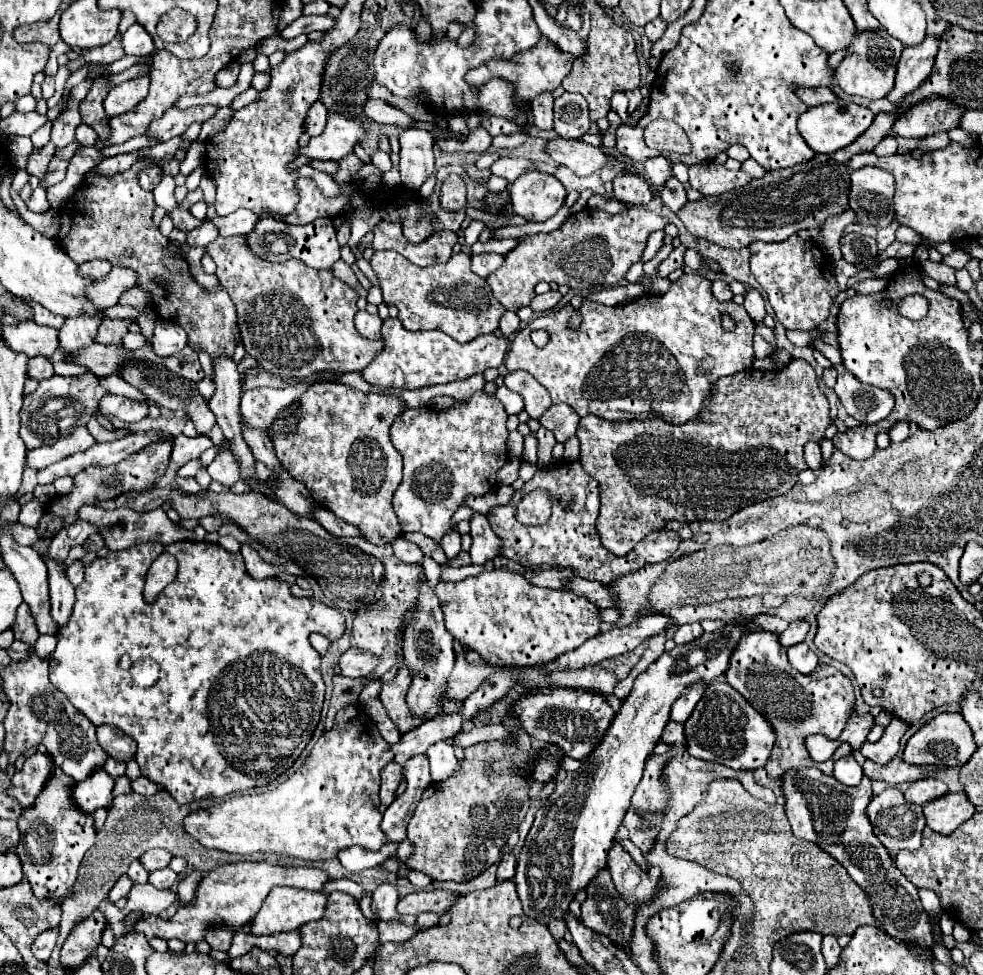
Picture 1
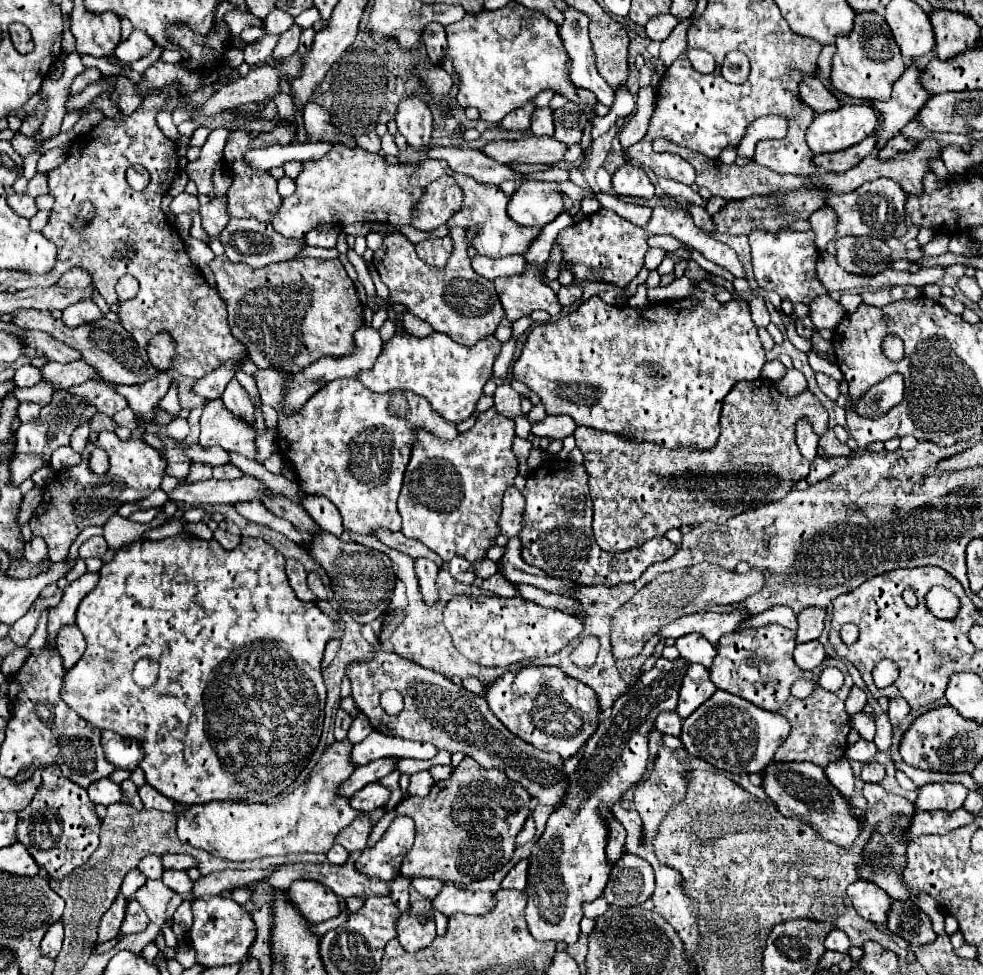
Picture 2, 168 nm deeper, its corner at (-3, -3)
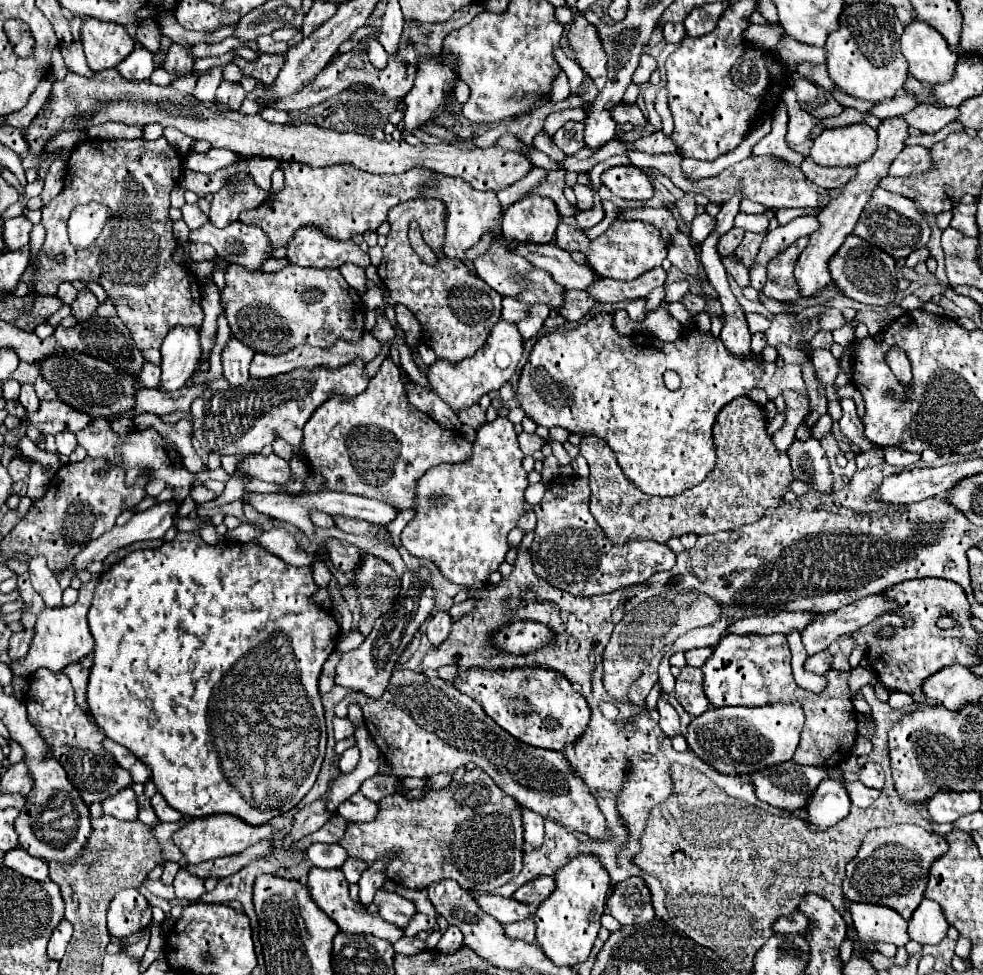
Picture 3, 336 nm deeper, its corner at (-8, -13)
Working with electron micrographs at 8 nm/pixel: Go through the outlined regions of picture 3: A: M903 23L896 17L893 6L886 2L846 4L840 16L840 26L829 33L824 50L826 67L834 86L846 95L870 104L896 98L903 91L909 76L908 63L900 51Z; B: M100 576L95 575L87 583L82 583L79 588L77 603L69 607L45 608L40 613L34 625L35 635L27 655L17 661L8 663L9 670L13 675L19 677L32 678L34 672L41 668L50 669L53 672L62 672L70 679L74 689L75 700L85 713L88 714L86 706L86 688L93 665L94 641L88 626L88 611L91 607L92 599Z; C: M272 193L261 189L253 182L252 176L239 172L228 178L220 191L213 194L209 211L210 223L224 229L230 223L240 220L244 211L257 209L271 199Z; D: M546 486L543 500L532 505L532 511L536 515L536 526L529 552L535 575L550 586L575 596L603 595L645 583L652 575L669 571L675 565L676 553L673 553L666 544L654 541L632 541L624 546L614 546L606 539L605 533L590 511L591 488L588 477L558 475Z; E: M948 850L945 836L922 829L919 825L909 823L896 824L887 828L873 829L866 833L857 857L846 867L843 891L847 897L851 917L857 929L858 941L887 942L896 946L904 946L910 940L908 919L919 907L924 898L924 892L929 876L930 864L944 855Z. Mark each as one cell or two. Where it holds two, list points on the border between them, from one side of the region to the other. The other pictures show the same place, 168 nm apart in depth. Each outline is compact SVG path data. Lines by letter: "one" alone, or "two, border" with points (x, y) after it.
A: one
B: two, border (91, 653), (88, 652), (67, 664), (62, 671)
C: one
D: one
E: two, border (849, 903), (851, 901), (859, 901), (884, 904), (890, 906), (907, 920)

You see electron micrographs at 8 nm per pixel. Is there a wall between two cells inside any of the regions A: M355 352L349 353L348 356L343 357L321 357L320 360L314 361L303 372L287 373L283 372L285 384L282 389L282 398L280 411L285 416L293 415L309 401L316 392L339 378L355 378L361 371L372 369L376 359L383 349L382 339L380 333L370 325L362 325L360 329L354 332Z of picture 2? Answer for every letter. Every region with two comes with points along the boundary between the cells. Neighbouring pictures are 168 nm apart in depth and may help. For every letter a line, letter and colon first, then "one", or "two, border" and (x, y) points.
A: one

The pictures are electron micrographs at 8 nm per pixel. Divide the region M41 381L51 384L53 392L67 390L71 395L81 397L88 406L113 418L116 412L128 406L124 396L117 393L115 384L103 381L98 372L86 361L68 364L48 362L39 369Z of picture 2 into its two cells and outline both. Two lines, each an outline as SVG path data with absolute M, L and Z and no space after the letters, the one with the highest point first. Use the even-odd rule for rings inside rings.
M79 360L68 364L48 362L39 369L41 381L51 384L53 392L68 390L68 387L81 385L89 379L99 378L98 372L86 361Z
M102 378L89 379L81 385L68 387L68 393L81 397L88 406L96 407L98 412L113 418L116 412L128 406L124 396L117 393L115 384L103 381Z

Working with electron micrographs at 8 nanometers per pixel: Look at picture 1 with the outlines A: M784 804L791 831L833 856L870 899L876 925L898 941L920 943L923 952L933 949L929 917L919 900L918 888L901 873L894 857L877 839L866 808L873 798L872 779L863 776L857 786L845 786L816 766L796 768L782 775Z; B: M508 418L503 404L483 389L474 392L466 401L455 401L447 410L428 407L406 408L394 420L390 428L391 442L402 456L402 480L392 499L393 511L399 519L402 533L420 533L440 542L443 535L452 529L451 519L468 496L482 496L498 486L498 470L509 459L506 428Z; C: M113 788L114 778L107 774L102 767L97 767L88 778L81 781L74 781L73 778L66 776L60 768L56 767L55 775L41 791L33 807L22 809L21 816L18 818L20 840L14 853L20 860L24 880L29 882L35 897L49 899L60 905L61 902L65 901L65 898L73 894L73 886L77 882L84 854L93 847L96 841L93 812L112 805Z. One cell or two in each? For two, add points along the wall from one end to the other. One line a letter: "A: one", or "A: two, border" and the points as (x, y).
A: one
B: one
C: two, border (74, 781), (69, 786), (69, 797), (72, 803), (81, 812), (92, 813)

